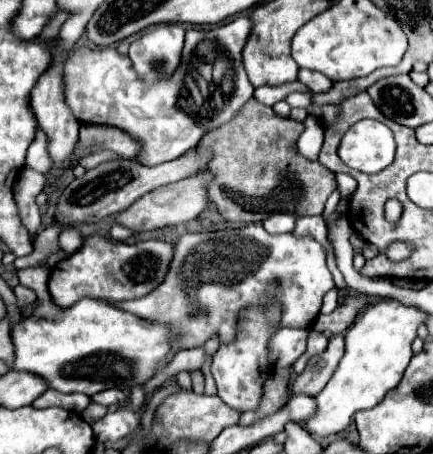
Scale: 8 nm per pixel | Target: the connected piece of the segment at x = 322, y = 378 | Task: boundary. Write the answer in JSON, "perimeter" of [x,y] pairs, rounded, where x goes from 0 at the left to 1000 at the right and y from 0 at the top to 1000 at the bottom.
{"perimeter":[[[769,738],[760,747],[760,764],[751,769],[751,778],[727,782],[709,813],[686,826],[686,835],[672,848],[672,866],[709,866],[709,870],[732,870],[755,839],[769,826],[769,813],[778,813],[778,800],[788,795],[788,782],[797,778],[797,747],[792,738]]]}

